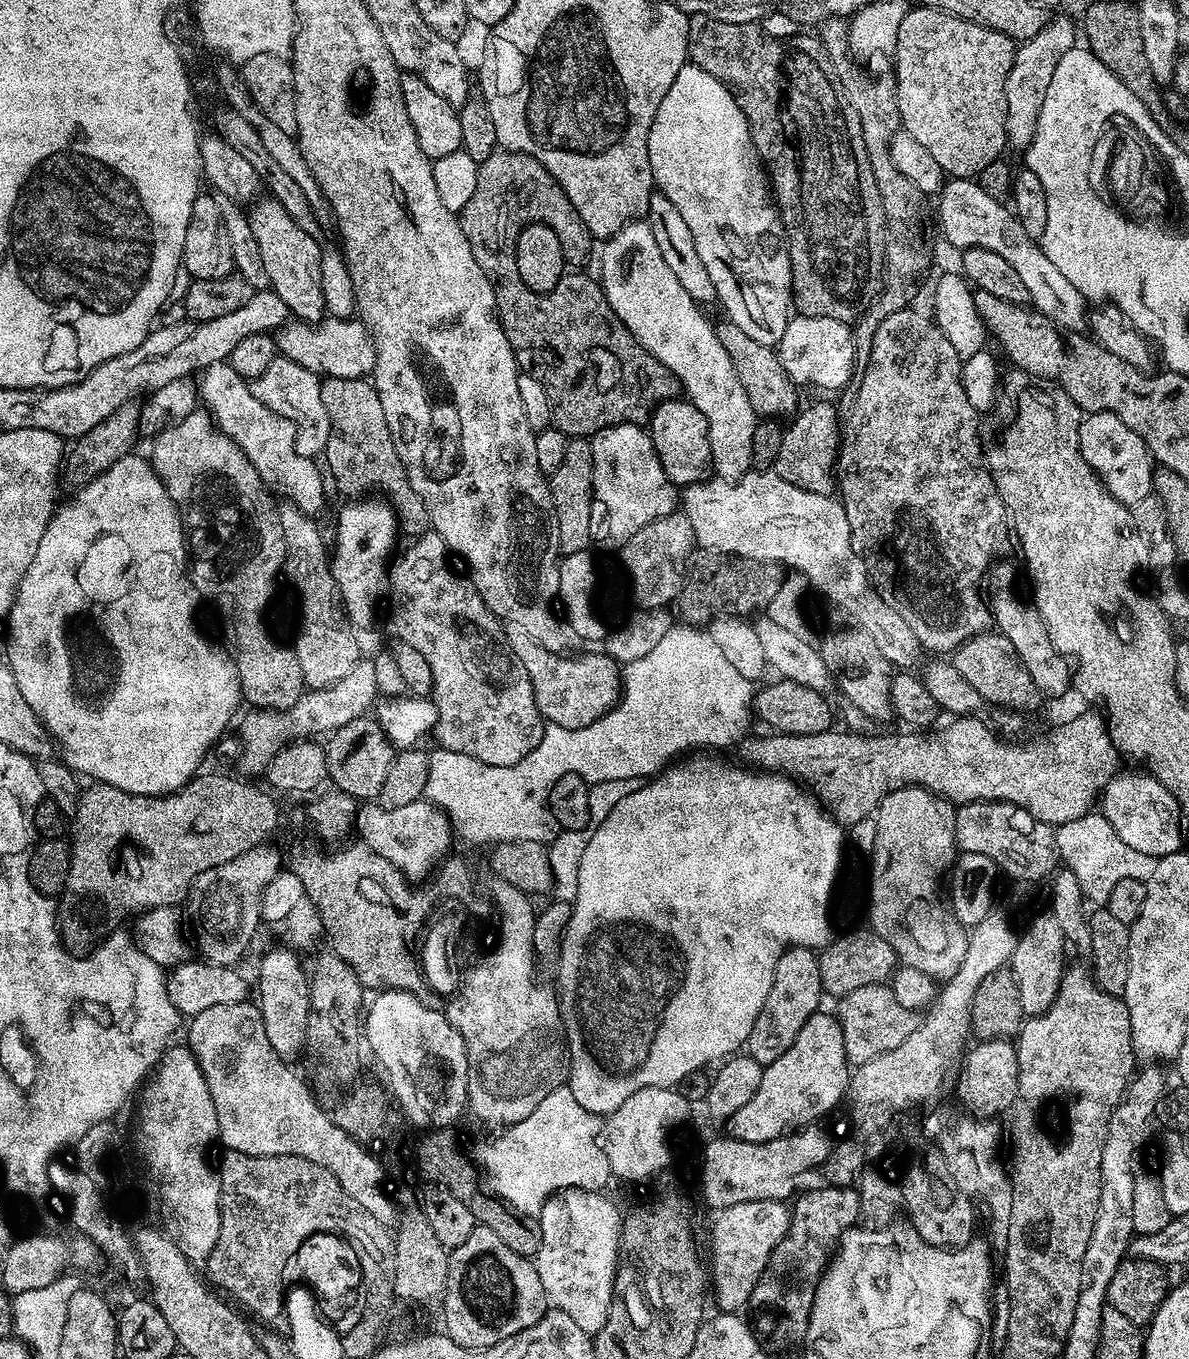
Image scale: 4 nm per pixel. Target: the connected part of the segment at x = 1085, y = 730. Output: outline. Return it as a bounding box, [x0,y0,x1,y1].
[738,710,1122,826]

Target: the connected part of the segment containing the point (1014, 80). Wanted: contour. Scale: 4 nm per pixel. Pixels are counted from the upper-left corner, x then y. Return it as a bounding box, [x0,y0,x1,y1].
[1006,15,1078,150]

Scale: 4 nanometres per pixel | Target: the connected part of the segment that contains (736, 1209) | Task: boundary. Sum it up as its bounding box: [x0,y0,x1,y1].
[710,1200,792,1313]

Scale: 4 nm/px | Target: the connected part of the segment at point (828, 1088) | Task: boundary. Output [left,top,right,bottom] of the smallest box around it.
[727,1012,850,1144]

